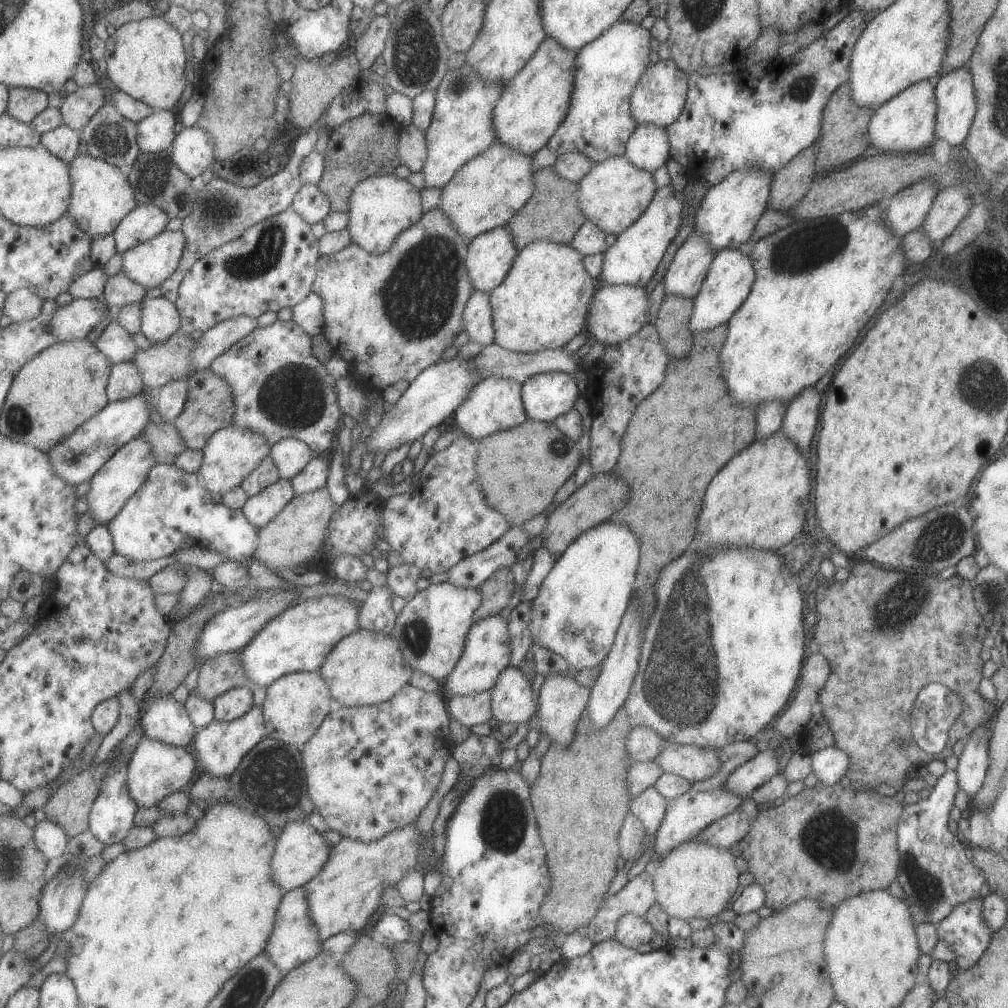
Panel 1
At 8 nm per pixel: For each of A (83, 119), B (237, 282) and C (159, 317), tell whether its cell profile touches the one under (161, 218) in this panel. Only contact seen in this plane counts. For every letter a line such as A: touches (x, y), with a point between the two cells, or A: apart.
A: apart
B: apart
C: apart

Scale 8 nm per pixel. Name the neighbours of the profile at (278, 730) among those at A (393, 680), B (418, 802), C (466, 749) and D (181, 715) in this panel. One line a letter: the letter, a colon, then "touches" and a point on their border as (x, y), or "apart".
A: touches (329, 686)
B: touches (320, 725)
C: apart
D: apart

